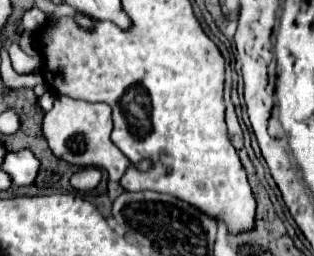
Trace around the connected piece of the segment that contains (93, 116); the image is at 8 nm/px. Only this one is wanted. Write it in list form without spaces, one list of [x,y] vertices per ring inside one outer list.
[[[57,95],[53,109],[43,119],[43,133],[47,137],[47,143],[53,155],[79,167],[89,167],[89,165],[103,167],[105,165],[103,161],[121,161],[119,165],[123,163],[129,165],[127,157],[123,157],[123,153],[109,139],[111,129],[113,129],[111,107],[107,107],[105,103],[73,99],[67,95]]]

